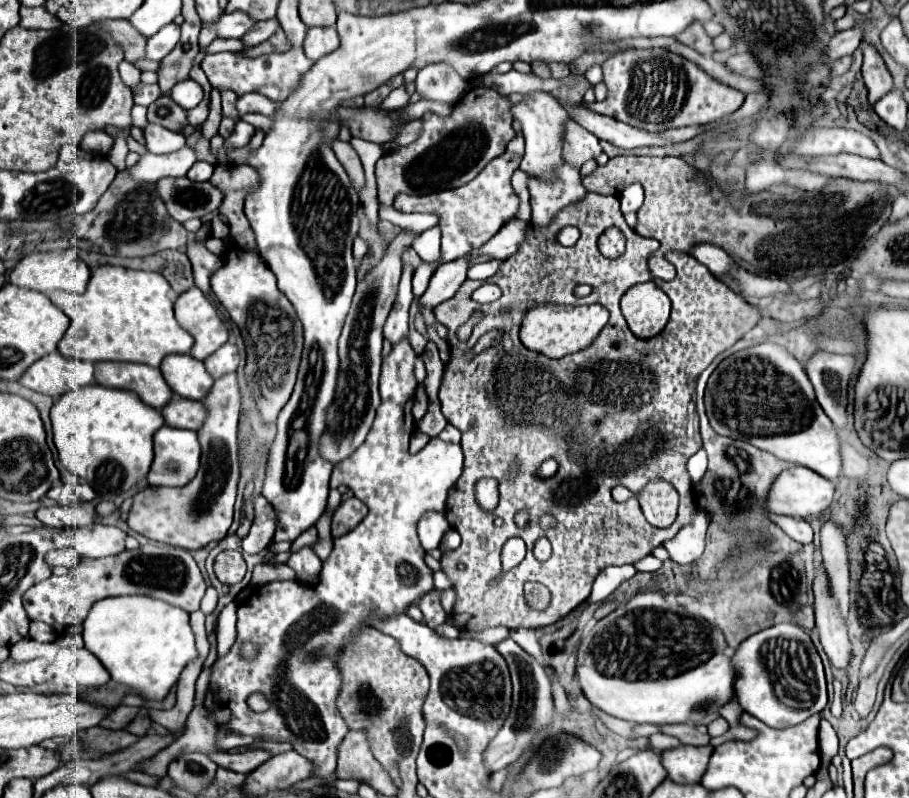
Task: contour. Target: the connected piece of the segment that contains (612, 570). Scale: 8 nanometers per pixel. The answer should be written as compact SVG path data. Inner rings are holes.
M615 565L615 567L607 567L603 569L595 583L593 583L593 591L589 597L589 603L599 603L603 599L607 599L623 581L633 577L633 565Z

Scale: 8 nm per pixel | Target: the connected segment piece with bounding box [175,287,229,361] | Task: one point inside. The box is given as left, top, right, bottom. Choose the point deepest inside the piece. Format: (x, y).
(193, 311)

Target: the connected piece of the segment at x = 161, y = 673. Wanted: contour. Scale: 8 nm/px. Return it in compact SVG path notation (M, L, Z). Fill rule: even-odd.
M129 595L129 597L107 597L103 601L93 603L85 623L85 647L103 663L103 667L109 671L111 679L115 683L127 685L131 689L137 689L145 699L149 701L161 701L167 697L169 689L179 681L179 675L191 659L195 659L197 647L195 637L189 625L189 613L169 605L165 601L159 601L149 595Z

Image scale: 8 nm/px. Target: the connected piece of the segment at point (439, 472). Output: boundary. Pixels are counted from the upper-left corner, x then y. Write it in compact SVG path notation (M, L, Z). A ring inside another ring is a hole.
M403 339L403 341L399 341L399 343L393 345L391 353L383 359L383 367L381 367L381 377L379 377L381 405L377 407L377 417L375 417L375 421L373 421L373 427L371 427L371 431L369 431L365 443L363 443L363 445L361 445L349 459L345 459L343 463L339 463L339 467L337 467L337 465L333 467L329 483L330 488L335 489L340 485L349 487L349 489L353 491L353 495L355 495L357 499L361 499L361 501L369 507L367 517L365 517L355 529L351 529L349 533L345 533L343 537L333 539L333 543L335 543L335 545L333 545L333 551L331 551L329 559L323 563L323 571L321 571L321 577L319 577L319 582L317 584L311 586L297 580L273 581L273 583L267 583L267 585L261 585L261 587L253 589L253 593L245 599L245 603L239 603L239 607L237 607L237 639L235 639L231 651L229 651L227 655L219 657L219 659L213 663L213 667L211 667L211 677L209 677L209 683L211 683L213 687L219 685L219 699L221 699L221 703L223 703L225 707L231 709L231 719L225 723L225 727L219 727L219 733L217 733L217 747L219 747L219 749L229 751L229 749L235 749L235 747L247 747L247 745L253 745L253 743L259 743L259 741L287 741L287 743L293 745L293 749L295 749L299 755L303 755L303 757L307 757L307 759L311 759L311 761L315 763L315 773L313 773L313 775L319 775L319 777L321 777L321 775L329 775L329 773L333 773L335 767L337 767L337 747L339 747L339 743L343 741L343 737L345 737L347 731L349 731L347 725L345 725L345 721L339 717L337 707L335 707L335 697L337 697L337 693L339 693L339 689L341 689L341 683L339 683L339 671L337 671L335 665L333 665L333 663L335 663L335 655L337 655L337 651L347 643L347 639L349 639L351 633L357 633L361 627L367 627L367 623L365 623L365 617L367 617L367 615L381 615L381 617L383 617L383 615L397 615L397 613L403 613L405 607L411 605L411 603L415 603L419 595L423 595L423 593L427 593L427 591L433 589L433 571L431 571L431 569L425 565L425 561L423 561L423 547L421 547L419 537L417 537L417 521L419 521L419 517L423 515L423 511L445 511L447 493L449 493L449 489L455 485L455 481L461 477L461 471L463 471L463 451L461 451L459 445L453 445L453 443L431 441L431 443L427 443L425 449L421 449L419 453L409 455L411 434L415 431L415 419L412 415L415 387L417 387L417 379L415 379L415 375L413 375L413 361L415 361L415 357L417 357L417 355L415 355L415 351L413 351L409 339ZM245 639L253 639L253 641L261 647L259 655L257 655L253 661L245 661L245 659L239 657L239 645L241 645ZM253 693L263 693L263 695L267 697L267 701L271 703L267 711L263 711L263 713L255 713L255 711L251 711L251 707L247 705L247 699L249 699Z

